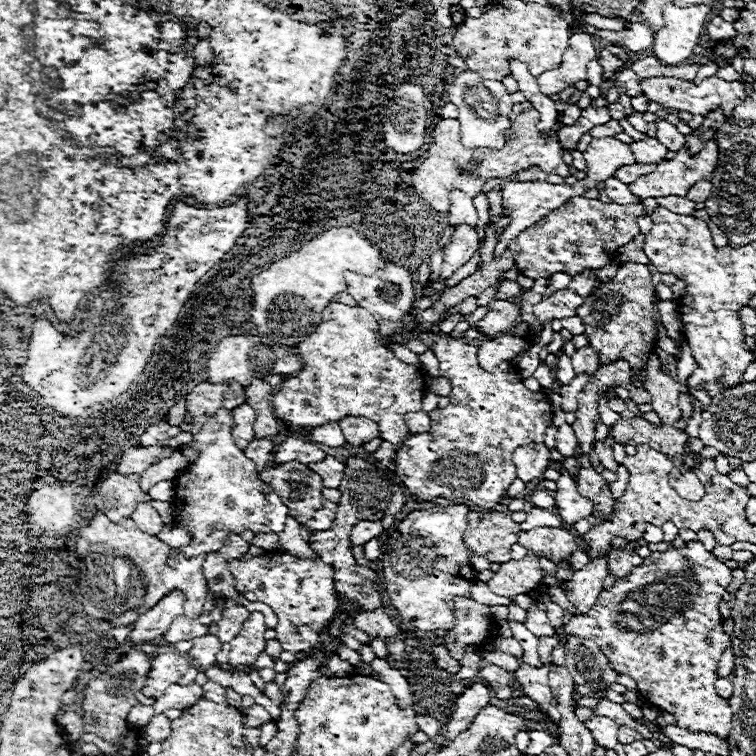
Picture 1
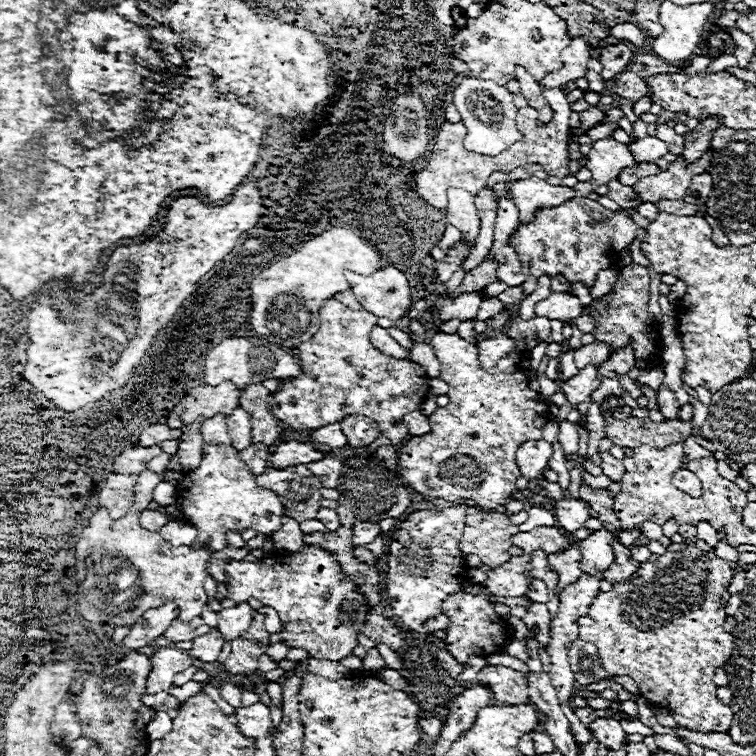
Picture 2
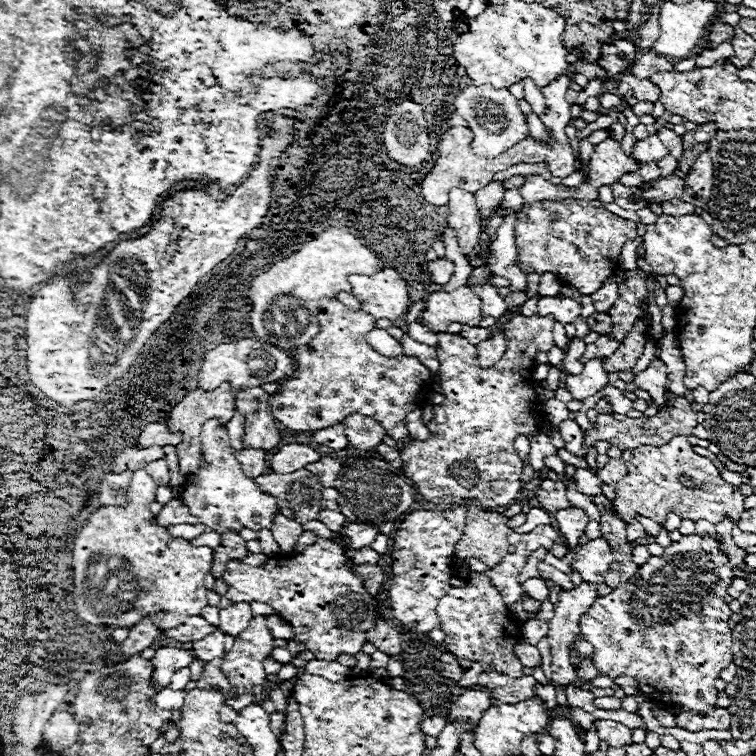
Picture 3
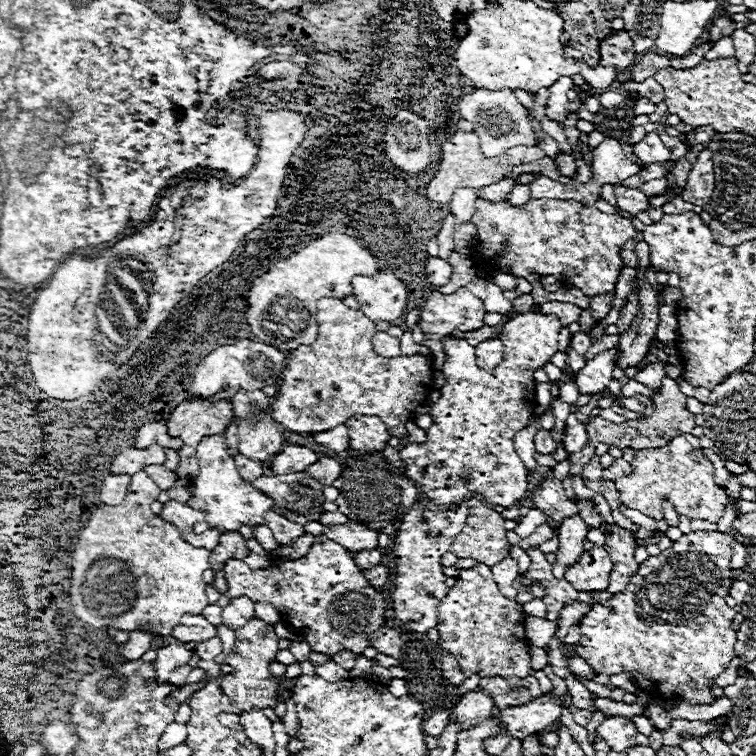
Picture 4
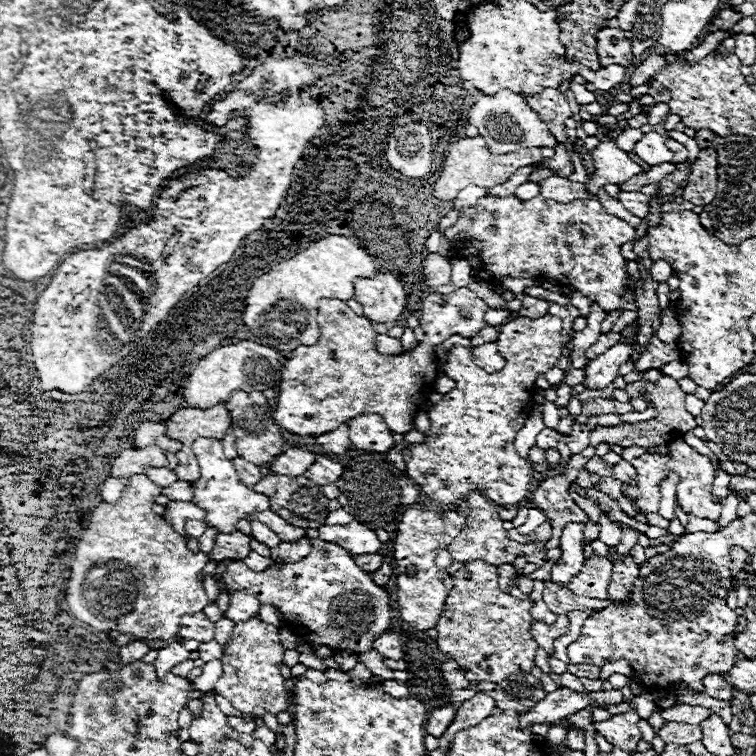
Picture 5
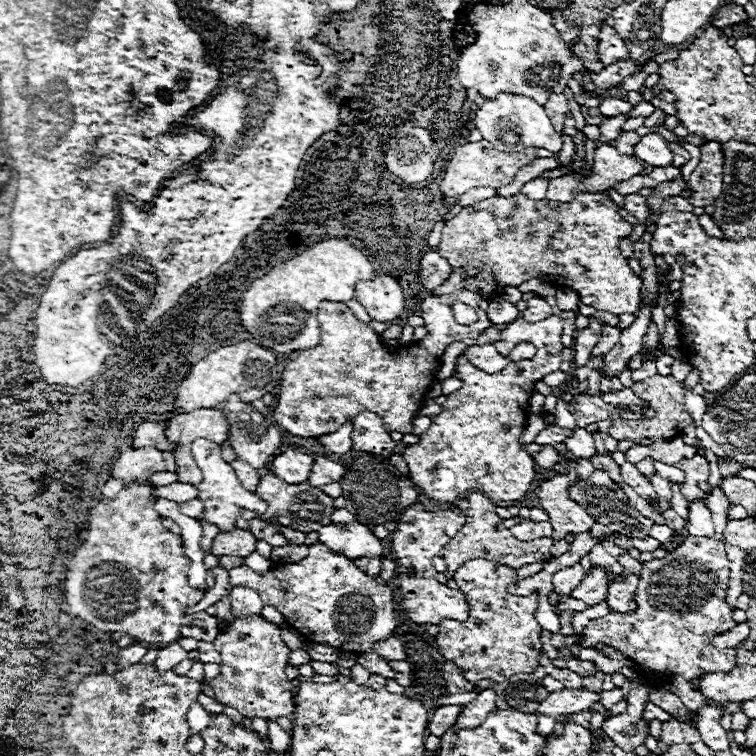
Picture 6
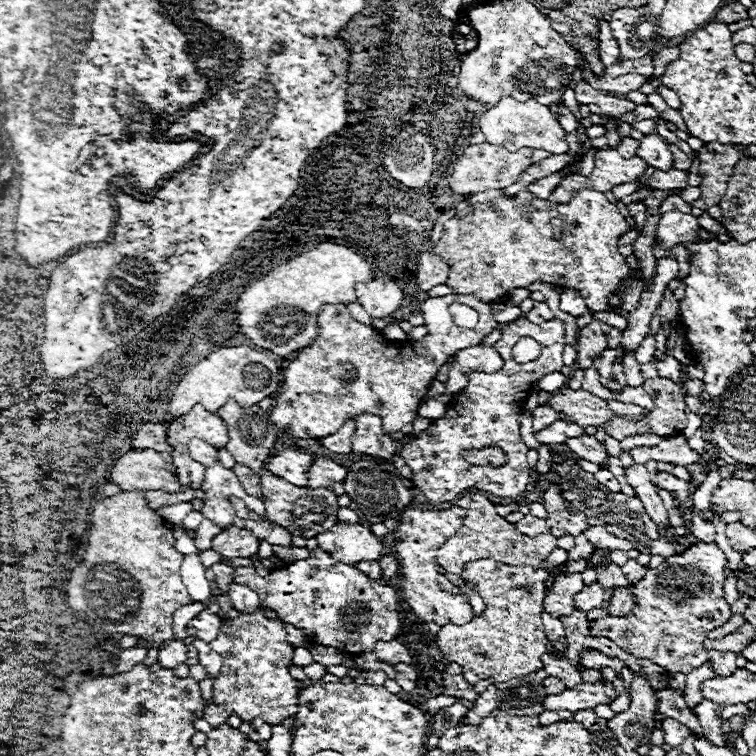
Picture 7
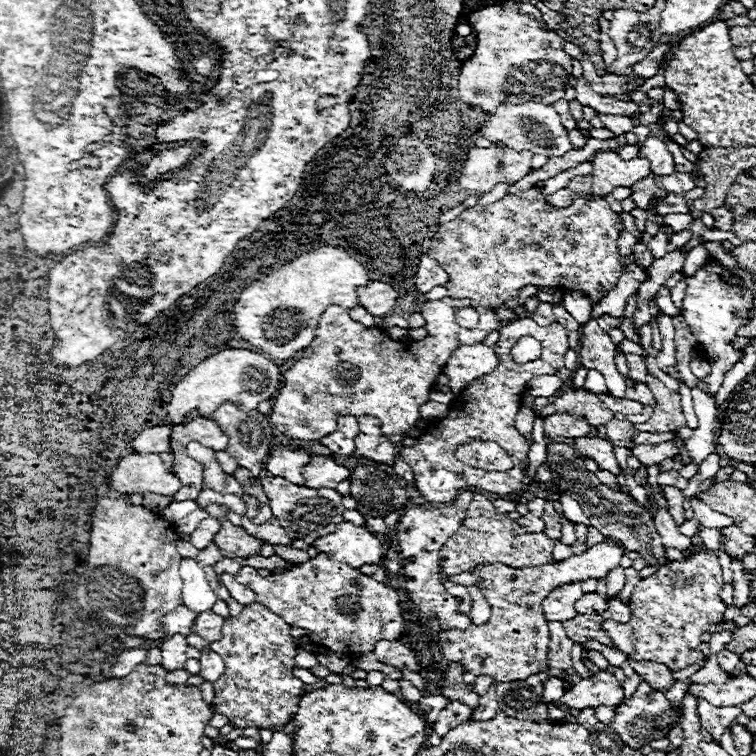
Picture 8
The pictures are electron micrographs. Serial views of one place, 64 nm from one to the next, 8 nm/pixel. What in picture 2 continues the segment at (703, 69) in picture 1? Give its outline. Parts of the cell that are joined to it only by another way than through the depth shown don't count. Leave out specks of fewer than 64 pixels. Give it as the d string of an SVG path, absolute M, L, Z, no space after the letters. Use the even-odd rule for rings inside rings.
M725 54L719 56L714 62L712 62L710 66L706 68L706 71L716 73L716 72L724 71L727 67L737 67L737 66L738 66L738 62L736 57L734 55Z

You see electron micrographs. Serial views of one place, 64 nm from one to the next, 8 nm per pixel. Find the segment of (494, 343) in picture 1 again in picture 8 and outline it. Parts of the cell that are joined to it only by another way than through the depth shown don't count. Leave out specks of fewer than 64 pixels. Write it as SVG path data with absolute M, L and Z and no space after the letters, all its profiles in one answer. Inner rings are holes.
M470 344L458 346L452 352L444 366L444 374L448 376L448 386L452 392L460 392L478 376L488 374L498 364L494 350L486 344Z

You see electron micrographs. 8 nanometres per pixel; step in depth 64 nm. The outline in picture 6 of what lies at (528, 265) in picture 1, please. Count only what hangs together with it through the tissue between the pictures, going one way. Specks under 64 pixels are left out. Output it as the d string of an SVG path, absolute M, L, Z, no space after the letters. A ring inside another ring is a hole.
M582 192L572 202L552 202L552 200L530 200L526 194L516 194L510 198L494 196L478 204L466 206L454 216L442 230L442 240L438 244L438 254L444 256L452 270L464 268L466 278L462 288L492 298L500 294L506 286L520 286L526 280L538 278L554 286L568 286L576 292L584 290L584 304L610 314L634 314L640 310L640 290L642 280L636 276L628 260L620 254L618 242L632 234L632 224L628 224L616 210L614 202L600 192Z

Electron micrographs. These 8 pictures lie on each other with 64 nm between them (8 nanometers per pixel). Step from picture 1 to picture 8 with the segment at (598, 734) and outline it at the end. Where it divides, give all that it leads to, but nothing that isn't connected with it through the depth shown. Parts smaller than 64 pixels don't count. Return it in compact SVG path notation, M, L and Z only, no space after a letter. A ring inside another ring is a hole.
M642 682L640 688L630 696L630 700L616 708L616 716L610 722L610 728L616 730L616 734L622 738L626 746L638 750L656 738L666 738L670 724L680 724L680 720L682 720L680 710L672 708L672 702L664 696L664 692L654 690L650 684Z

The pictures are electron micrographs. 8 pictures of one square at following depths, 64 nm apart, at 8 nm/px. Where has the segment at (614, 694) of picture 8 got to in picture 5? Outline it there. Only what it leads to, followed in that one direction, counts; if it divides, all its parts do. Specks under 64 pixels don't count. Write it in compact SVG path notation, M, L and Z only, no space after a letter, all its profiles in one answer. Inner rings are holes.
M560 688L556 692L550 692L544 700L536 702L536 706L530 712L524 712L520 718L520 726L528 724L542 724L542 722L558 722L570 714L576 714L590 706L588 694L578 694L568 688Z

